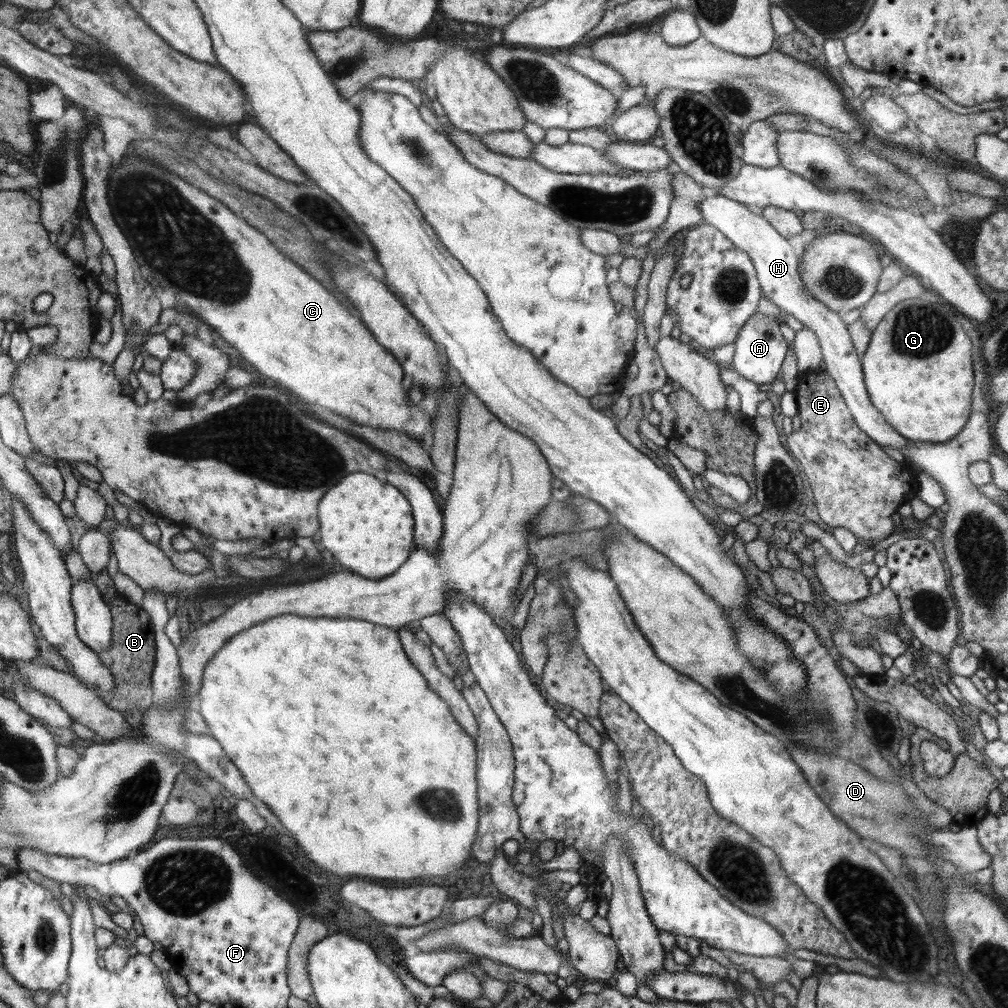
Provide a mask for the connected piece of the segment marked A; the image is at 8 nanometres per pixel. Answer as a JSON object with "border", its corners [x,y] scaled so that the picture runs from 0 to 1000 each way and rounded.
{"border":[[[750,309],[736,322],[728,339],[729,350],[726,365],[731,367],[737,375],[746,377],[752,382],[766,380],[770,378],[770,373],[777,363],[782,348],[781,341],[774,328],[774,319],[765,313]]]}

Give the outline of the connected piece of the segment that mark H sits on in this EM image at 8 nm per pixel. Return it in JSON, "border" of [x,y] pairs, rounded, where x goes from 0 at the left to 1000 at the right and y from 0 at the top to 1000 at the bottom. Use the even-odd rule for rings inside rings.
{"border":[[[704,192],[692,202],[692,205],[698,213],[698,220],[710,225],[730,246],[736,247],[747,258],[755,294],[764,297],[764,300],[778,307],[778,310],[785,312],[800,325],[810,330],[814,343],[818,369],[828,378],[829,385],[853,427],[871,441],[882,442],[892,447],[894,444],[900,444],[900,440],[904,438],[892,433],[863,398],[856,375],[854,355],[849,350],[844,331],[834,312],[825,310],[821,304],[812,300],[798,286],[798,280],[794,276],[794,258],[792,252],[786,249],[782,237],[764,223],[754,209],[738,204],[734,200],[728,200],[724,196]]]}

